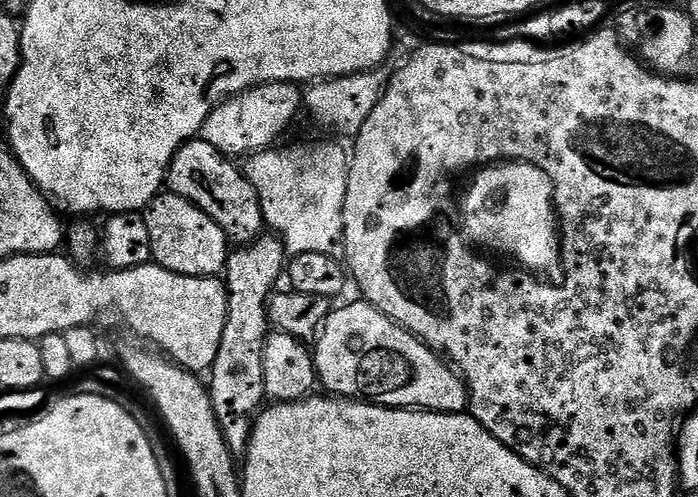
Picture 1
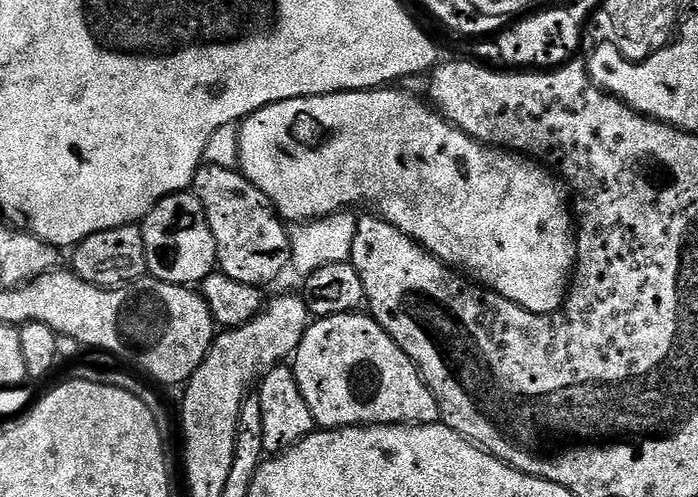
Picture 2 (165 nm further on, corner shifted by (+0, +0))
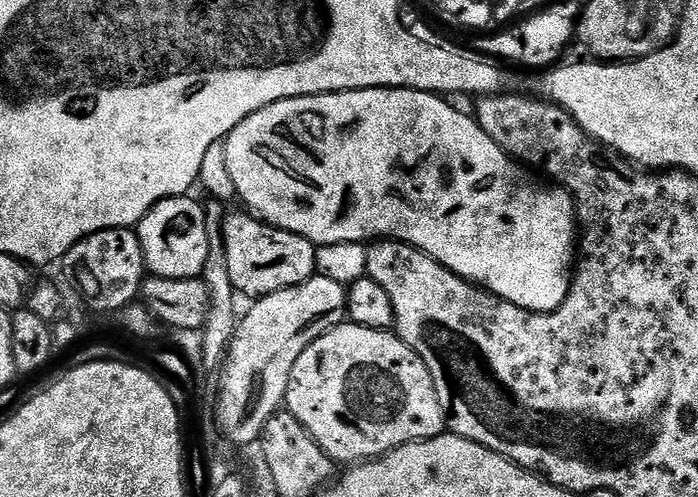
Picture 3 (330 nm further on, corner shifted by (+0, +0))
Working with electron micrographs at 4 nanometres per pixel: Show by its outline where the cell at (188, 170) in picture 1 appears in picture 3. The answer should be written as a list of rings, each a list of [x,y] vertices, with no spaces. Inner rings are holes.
[[[239,210],[225,215],[222,225],[224,237],[224,253],[226,266],[230,272],[230,282],[236,287],[241,297],[259,298],[269,296],[278,290],[286,290],[290,286],[298,286],[311,276],[317,275],[317,245],[310,243],[293,232],[275,228],[257,220],[247,211]]]

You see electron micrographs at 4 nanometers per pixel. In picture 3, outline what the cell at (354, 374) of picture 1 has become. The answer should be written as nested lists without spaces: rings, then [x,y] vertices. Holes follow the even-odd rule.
[[[351,322],[331,328],[302,350],[290,374],[286,408],[298,422],[302,422],[302,426],[306,426],[329,460],[343,466],[377,460],[398,446],[443,436],[446,432],[444,407],[438,402],[434,378],[430,378],[430,370],[426,370],[422,358],[418,358],[418,354],[391,331],[370,330]]]

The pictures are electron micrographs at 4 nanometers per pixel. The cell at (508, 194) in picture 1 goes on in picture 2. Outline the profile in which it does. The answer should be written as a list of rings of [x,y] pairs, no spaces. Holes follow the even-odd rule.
[[[385,86],[363,92],[331,92],[325,96],[299,96],[293,100],[280,100],[277,104],[267,104],[265,108],[259,108],[254,115],[247,117],[239,125],[239,171],[243,172],[254,186],[258,186],[262,194],[266,194],[277,216],[285,221],[320,220],[324,216],[332,216],[335,212],[356,210],[361,204],[364,210],[371,210],[381,220],[390,222],[398,231],[406,233],[410,239],[416,241],[427,252],[431,252],[437,260],[441,260],[449,268],[459,270],[475,283],[510,298],[510,302],[522,306],[528,312],[551,316],[564,306],[564,297],[568,294],[576,266],[574,212],[570,207],[569,197],[568,200],[564,197],[565,185],[555,175],[552,177],[543,163],[500,146],[481,144],[474,137],[467,136],[461,128],[455,128],[448,123],[427,103],[426,105],[423,103],[425,101],[419,96],[412,96],[395,87]]]

